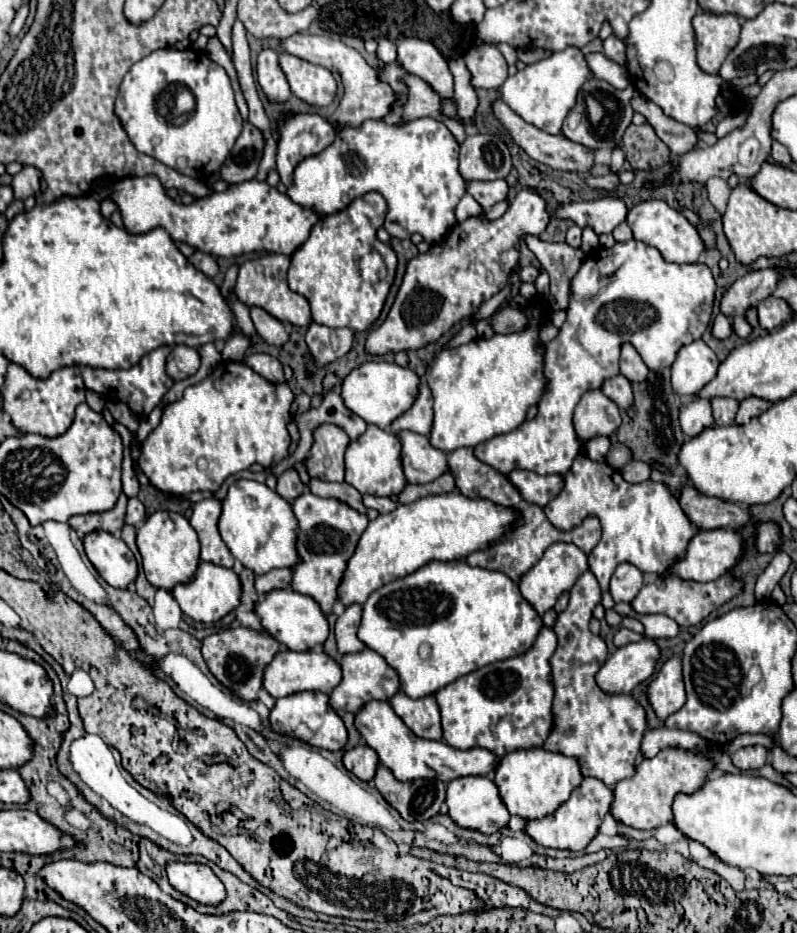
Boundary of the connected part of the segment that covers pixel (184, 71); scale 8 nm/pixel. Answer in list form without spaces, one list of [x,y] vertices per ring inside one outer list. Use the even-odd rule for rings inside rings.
[[[161,48],[147,54],[143,60],[135,62],[119,86],[119,94],[115,100],[115,114],[123,124],[129,140],[139,152],[149,154],[155,160],[163,162],[165,166],[175,168],[177,172],[197,180],[207,180],[211,174],[215,174],[221,168],[225,156],[233,148],[243,126],[243,118],[237,110],[233,86],[227,72],[215,62],[211,62],[205,52],[197,52],[191,48],[187,50]],[[183,90],[191,90],[191,96],[195,100],[195,106],[189,112],[177,112],[177,96]]]

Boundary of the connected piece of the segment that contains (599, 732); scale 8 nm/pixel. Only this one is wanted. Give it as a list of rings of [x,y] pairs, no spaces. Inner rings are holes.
[[[587,570],[569,590],[569,606],[559,614],[553,628],[559,638],[557,650],[551,658],[555,684],[553,712],[557,712],[557,724],[553,726],[553,732],[545,740],[543,748],[561,752],[565,756],[577,756],[585,776],[593,776],[605,786],[613,788],[613,784],[633,774],[633,758],[639,754],[639,744],[647,730],[647,722],[643,706],[639,706],[639,702],[635,702],[629,694],[607,696],[595,684],[595,674],[607,660],[605,642],[589,630],[591,612],[599,600],[599,584]]]

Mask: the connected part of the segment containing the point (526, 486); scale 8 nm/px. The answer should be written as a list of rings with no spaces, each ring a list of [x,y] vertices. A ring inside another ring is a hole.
[[[519,470],[519,492],[525,500],[545,506],[561,490],[563,476],[541,476],[529,470]]]

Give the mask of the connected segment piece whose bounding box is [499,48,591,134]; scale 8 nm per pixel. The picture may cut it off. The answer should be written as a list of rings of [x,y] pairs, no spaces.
[[[565,48],[561,52],[553,52],[549,58],[529,64],[523,70],[519,70],[515,76],[509,76],[501,84],[501,100],[527,124],[537,126],[539,130],[547,134],[559,134],[561,124],[569,112],[569,108],[575,104],[577,92],[581,84],[591,76],[585,56],[579,48]]]

